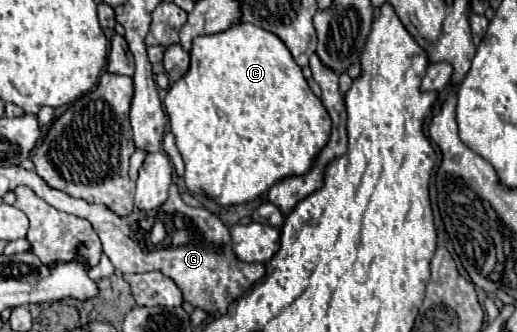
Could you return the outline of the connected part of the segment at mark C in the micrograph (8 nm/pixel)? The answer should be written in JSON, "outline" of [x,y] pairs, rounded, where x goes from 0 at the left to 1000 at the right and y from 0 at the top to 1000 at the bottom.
{"outline":[[[480,66],[453,72],[441,90],[422,96],[422,102],[402,102],[402,108],[375,114],[371,151],[368,151],[368,205],[344,247],[337,247],[325,265],[325,283],[317,295],[317,325],[321,325],[325,361],[329,361],[329,398],[337,404],[340,440],[344,440],[352,476],[356,476],[356,494],[360,494],[356,542],[360,542],[364,572],[368,578],[395,578],[398,590],[406,590],[410,602],[418,602],[418,608],[426,608],[433,620],[441,620],[441,614],[472,614],[472,608],[495,602],[503,584],[518,578],[518,566],[530,560],[538,542],[545,542],[553,530],[592,524],[600,512],[600,500],[603,500],[607,470],[634,428],[638,386],[642,386],[642,367],[638,367],[638,349],[634,349],[631,325],[623,319],[619,295],[611,295],[607,277],[600,271],[592,235],[584,229],[580,199],[569,187],[569,175],[565,175],[561,151],[553,145],[553,133],[534,102],[526,102],[526,96],[518,96],[518,90],[503,84],[503,78],[480,72]]]}

